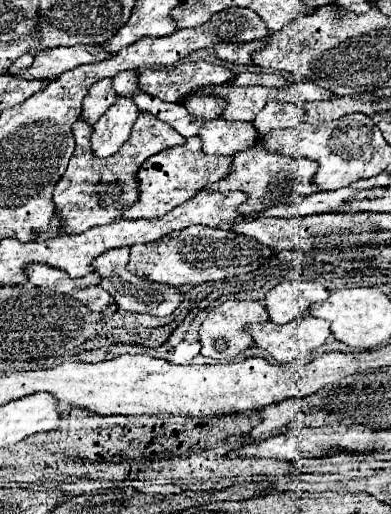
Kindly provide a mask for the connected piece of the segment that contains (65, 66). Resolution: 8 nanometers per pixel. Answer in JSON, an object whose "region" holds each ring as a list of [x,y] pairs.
{"region":[[[75,45],[75,47],[55,47],[49,51],[39,51],[31,67],[17,71],[23,79],[57,79],[61,73],[87,63],[99,63],[107,59],[107,51],[101,45]]]}

